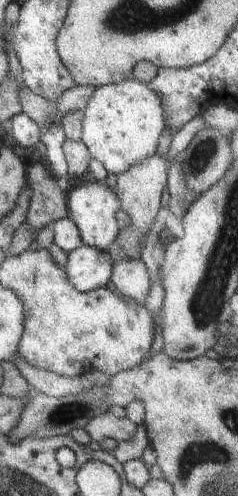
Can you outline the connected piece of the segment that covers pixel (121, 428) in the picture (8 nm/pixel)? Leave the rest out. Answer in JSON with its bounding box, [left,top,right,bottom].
[84,412,139,443]

